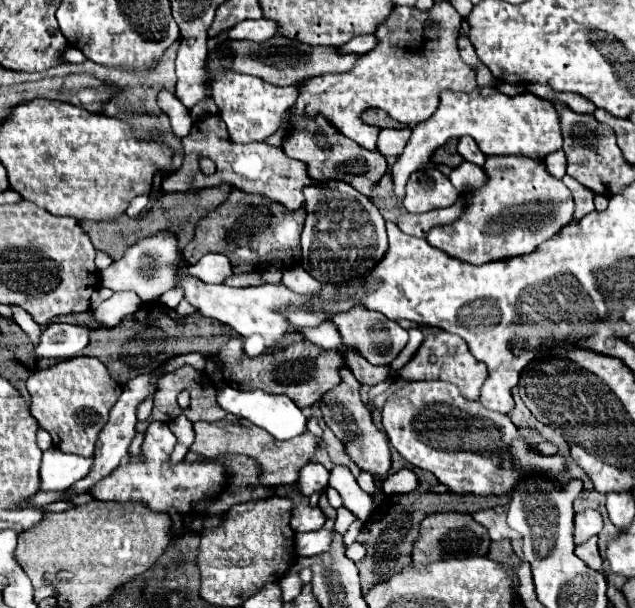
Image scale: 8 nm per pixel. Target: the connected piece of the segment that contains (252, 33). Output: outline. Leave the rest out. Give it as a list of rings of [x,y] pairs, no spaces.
[[[256,19],[256,21],[242,21],[236,27],[232,27],[226,37],[228,39],[250,39],[254,43],[266,43],[268,39],[280,35],[278,23],[272,19]]]

